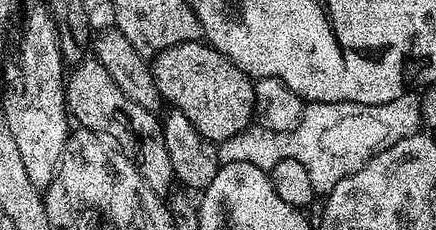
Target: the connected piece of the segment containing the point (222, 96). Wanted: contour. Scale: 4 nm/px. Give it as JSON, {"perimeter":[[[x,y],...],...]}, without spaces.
{"perimeter":[[[195,40],[170,46],[156,53],[150,67],[160,96],[175,111],[186,114],[194,130],[208,140],[219,142],[234,138],[253,123],[253,81],[211,44]]]}

